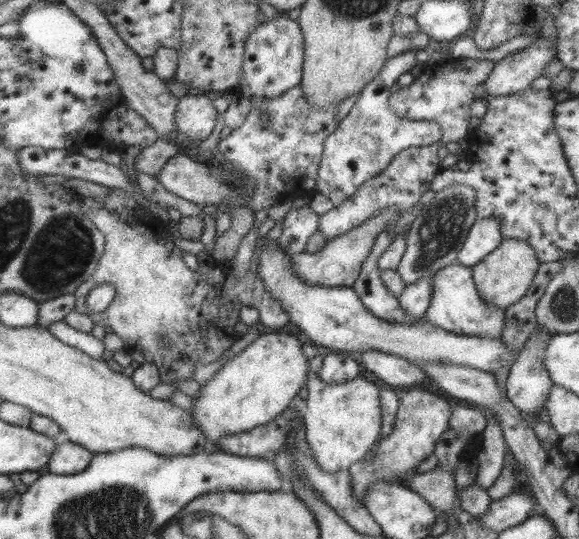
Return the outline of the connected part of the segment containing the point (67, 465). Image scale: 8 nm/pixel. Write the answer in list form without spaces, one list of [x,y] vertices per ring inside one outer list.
[[[60,438],[46,466],[49,474],[71,475],[84,470],[92,455],[93,452],[86,450],[83,446]]]

